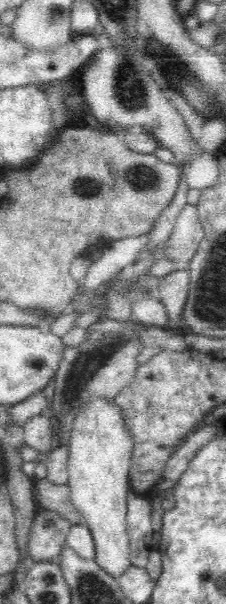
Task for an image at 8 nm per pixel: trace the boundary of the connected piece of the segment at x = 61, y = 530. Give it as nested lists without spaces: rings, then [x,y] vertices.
[[[39,507],[31,524],[30,535],[28,536],[30,561],[52,561],[55,564],[60,564],[60,550],[65,546],[65,540],[70,526],[70,522],[59,516],[54,510],[46,510]]]

